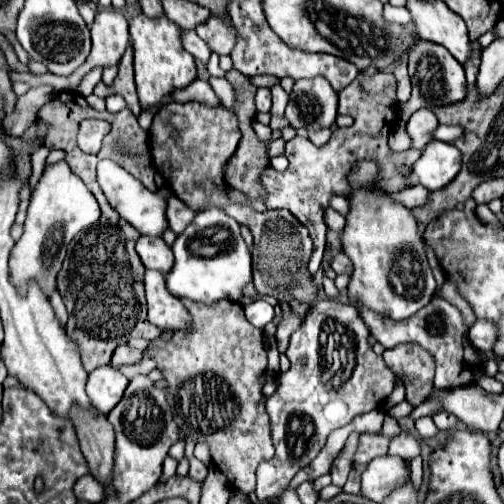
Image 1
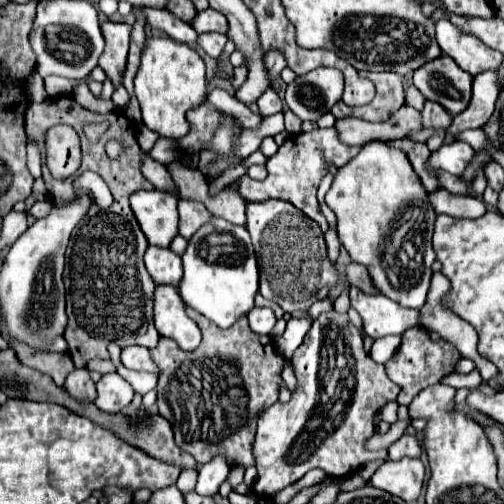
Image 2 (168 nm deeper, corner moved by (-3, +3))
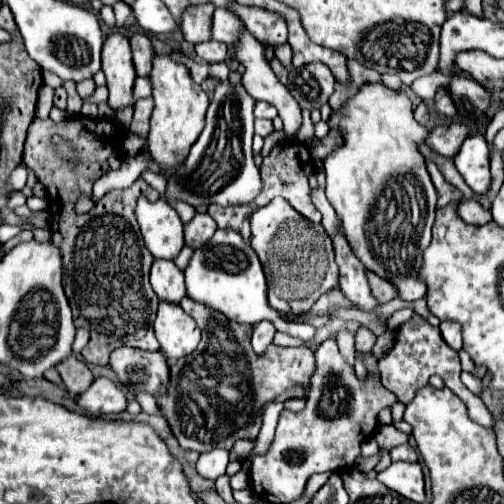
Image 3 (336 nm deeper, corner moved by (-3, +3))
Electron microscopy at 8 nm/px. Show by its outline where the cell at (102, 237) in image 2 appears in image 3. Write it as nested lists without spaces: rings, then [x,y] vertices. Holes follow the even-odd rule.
[[[71,117],[57,125],[51,119],[35,119],[29,127],[23,151],[23,161],[35,171],[37,179],[47,189],[51,219],[57,219],[57,231],[53,225],[53,239],[63,259],[63,287],[73,309],[75,325],[87,327],[91,331],[91,339],[81,351],[81,355],[87,363],[93,365],[107,365],[111,351],[123,345],[145,351],[159,351],[159,343],[153,333],[153,321],[159,299],[155,297],[155,291],[149,283],[149,269],[155,259],[145,247],[135,221],[137,199],[159,199],[159,193],[151,185],[147,191],[147,181],[139,177],[133,187],[125,191],[107,193],[97,203],[97,207],[93,207],[85,215],[79,215],[75,211],[77,197],[89,195],[93,181],[97,181],[109,171],[109,155],[119,155],[119,131],[121,129],[107,119]],[[95,131],[105,131],[105,135],[99,135]],[[53,135],[61,135],[65,141],[73,143],[75,163],[57,159],[57,147],[51,143]],[[67,273],[71,283],[67,283]]]

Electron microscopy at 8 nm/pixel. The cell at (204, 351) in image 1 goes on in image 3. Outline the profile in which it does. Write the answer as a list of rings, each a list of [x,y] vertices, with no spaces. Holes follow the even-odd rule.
[[[183,297],[181,307],[197,321],[203,337],[201,337],[199,347],[191,355],[187,355],[171,365],[169,391],[167,391],[167,395],[159,397],[157,403],[161,407],[163,417],[169,421],[173,435],[177,437],[177,441],[183,449],[193,449],[197,453],[205,453],[205,451],[211,451],[213,447],[221,447],[221,449],[229,451],[237,439],[255,439],[257,437],[257,433],[261,429],[263,407],[267,407],[273,401],[283,403],[291,397],[295,397],[295,399],[307,397],[309,385],[311,385],[311,375],[315,373],[315,357],[309,347],[305,347],[305,345],[301,345],[301,347],[271,345],[271,349],[267,349],[267,353],[263,357],[259,357],[251,349],[251,335],[249,335],[249,329],[253,329],[251,325],[239,325],[235,321],[229,321],[227,317],[223,317],[223,313],[209,309],[197,301],[191,301],[191,297]],[[243,409],[251,409],[245,423],[239,421],[239,415],[247,413]]]

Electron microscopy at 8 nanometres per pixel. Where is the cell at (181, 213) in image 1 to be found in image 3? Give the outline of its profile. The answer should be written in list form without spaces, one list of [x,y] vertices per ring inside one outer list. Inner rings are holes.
[[[197,213],[187,225],[185,225],[185,243],[191,249],[199,249],[207,245],[207,241],[217,231],[217,223],[207,213]]]

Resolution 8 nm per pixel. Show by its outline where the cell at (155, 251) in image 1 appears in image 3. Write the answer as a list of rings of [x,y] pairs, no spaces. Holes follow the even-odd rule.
[[[157,259],[151,267],[151,287],[159,299],[179,303],[185,297],[183,271],[173,261]]]

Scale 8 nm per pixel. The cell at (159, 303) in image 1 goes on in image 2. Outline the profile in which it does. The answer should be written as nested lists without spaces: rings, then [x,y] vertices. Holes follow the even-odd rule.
[[[157,285],[153,303],[155,329],[159,335],[177,341],[177,345],[185,351],[191,351],[201,343],[201,331],[187,315],[185,305],[179,301],[179,293],[173,285]]]

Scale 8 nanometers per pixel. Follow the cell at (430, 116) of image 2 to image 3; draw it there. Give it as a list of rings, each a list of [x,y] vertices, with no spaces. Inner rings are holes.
[[[439,87],[437,89],[437,95],[435,95],[435,111],[441,113],[441,115],[447,115],[447,117],[455,117],[457,115],[457,109],[453,105],[453,99],[449,95],[449,91],[445,87]]]

